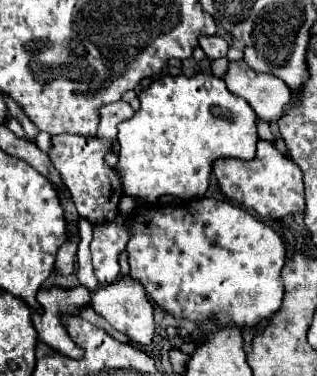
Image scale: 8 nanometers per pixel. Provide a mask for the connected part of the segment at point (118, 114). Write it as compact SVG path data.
M115 101L115 103L109 103L99 109L101 121L97 127L97 135L83 137L83 135L61 133L61 135L51 137L51 149L47 155L53 163L53 167L59 171L65 187L69 189L69 193L75 201L75 207L79 211L79 217L87 219L93 225L111 223L119 215L119 201L123 195L123 185L121 185L119 173L113 167L105 165L105 157L109 153L113 153L113 149L115 149L117 125L131 119L133 113L135 111L131 109L129 103Z

